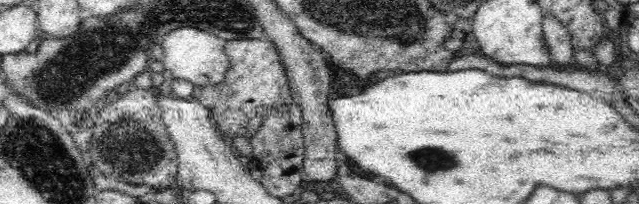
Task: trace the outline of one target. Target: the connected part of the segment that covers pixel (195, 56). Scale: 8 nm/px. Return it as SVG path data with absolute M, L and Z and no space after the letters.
M194 27L174 29L162 41L163 58L161 61L175 79L186 79L196 87L218 85L224 81L227 69L230 67L224 43L225 40L220 39L217 35L194 29Z

